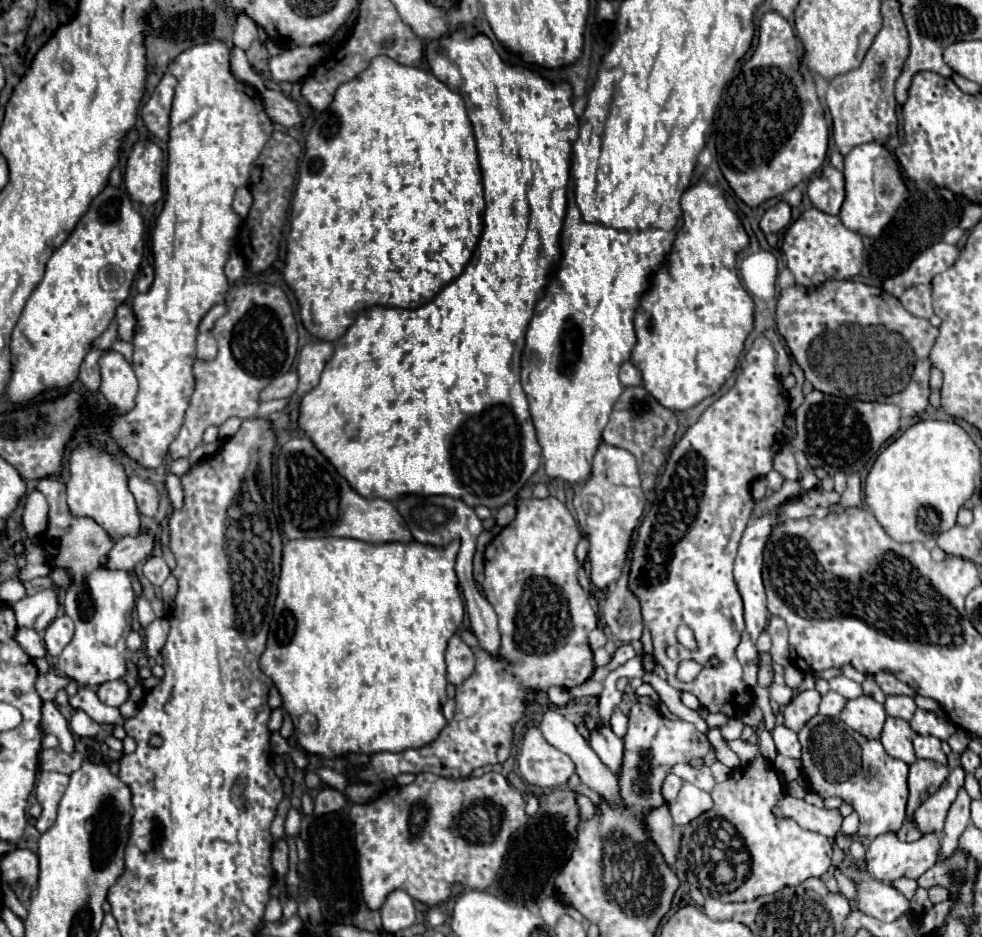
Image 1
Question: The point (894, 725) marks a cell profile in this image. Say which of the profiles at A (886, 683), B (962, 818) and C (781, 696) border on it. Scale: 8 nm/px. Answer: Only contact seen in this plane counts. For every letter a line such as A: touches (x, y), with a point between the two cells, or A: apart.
A: apart
B: apart
C: apart

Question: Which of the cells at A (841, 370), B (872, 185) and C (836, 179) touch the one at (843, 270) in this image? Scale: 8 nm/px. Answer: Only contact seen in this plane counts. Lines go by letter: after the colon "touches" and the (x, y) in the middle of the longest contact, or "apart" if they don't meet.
A: touches (825, 282)
B: touches (849, 228)
C: touches (823, 212)

